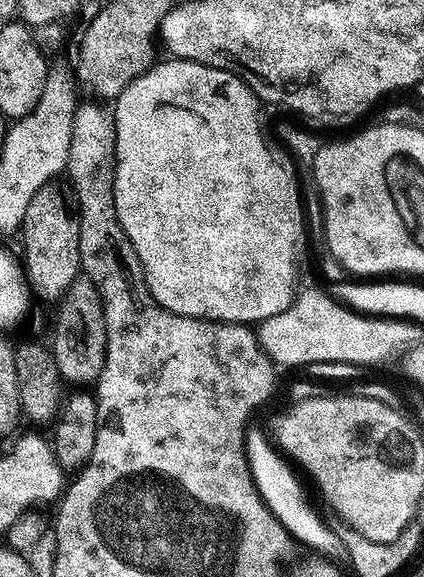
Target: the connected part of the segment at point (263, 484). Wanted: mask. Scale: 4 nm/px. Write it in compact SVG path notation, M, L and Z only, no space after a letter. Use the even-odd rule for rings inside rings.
M255 426L245 429L244 453L250 466L251 477L254 478L255 488L260 491L260 497L264 499L268 509L283 522L289 537L296 539L297 536L302 543L313 544L317 553L326 554L328 560L339 561L342 556L340 544L328 533L321 517L312 516L311 510L308 509L308 500L304 497L304 488L292 473L293 465L277 451L269 437L268 440Z

